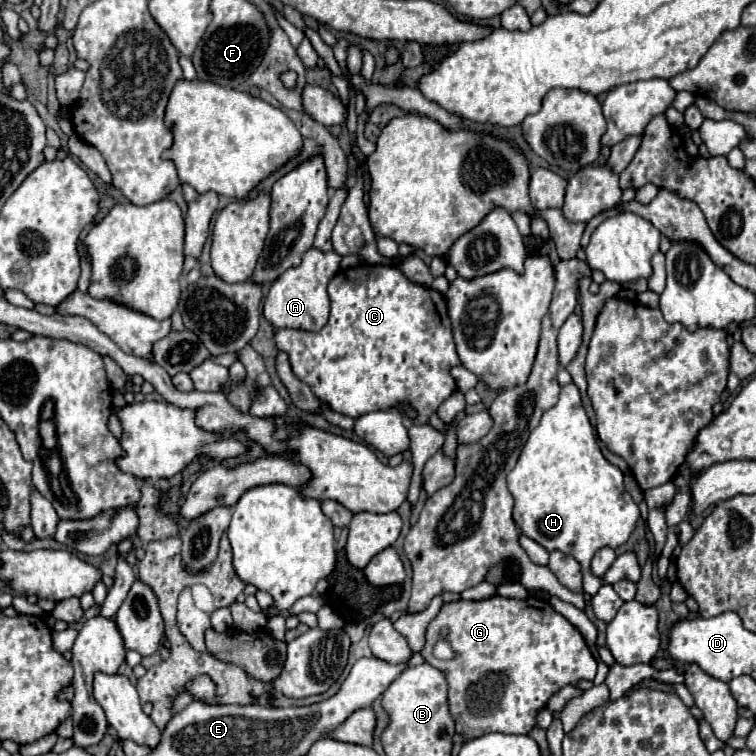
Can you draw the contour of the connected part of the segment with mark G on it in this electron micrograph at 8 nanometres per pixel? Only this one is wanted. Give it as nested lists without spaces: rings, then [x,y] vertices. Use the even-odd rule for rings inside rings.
[[[494,596],[480,602],[460,600],[444,604],[440,614],[428,626],[426,646],[422,650],[422,656],[448,680],[450,712],[456,720],[456,732],[462,734],[466,740],[490,732],[528,734],[536,726],[538,712],[546,706],[546,702],[554,692],[558,692],[562,686],[576,684],[578,680],[594,680],[596,676],[596,658],[586,646],[582,634],[564,616],[560,616],[548,602],[542,602],[538,598],[508,600],[502,596]],[[442,626],[450,630],[448,642],[458,652],[456,660],[438,660],[432,654],[432,648],[436,644]]]

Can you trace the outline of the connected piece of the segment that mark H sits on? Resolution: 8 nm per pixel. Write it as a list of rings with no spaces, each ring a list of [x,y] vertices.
[[[576,384],[562,386],[556,406],[544,412],[540,426],[530,434],[528,442],[524,444],[518,464],[508,474],[508,490],[514,498],[514,520],[518,528],[528,538],[544,546],[548,552],[560,550],[576,558],[582,566],[582,592],[594,596],[602,586],[602,580],[590,572],[590,560],[594,552],[604,546],[618,548],[620,544],[624,544],[630,538],[636,520],[640,518],[640,510],[632,496],[628,496],[628,492],[624,490],[622,472],[602,456],[592,436],[592,426],[582,406],[582,398]]]

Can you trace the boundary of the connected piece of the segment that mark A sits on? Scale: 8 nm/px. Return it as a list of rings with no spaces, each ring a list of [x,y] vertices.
[[[310,248],[300,266],[286,270],[268,290],[264,300],[264,316],[274,328],[298,328],[298,330],[322,330],[330,314],[330,298],[326,292],[328,282],[340,270],[340,256],[336,252],[322,252]]]

